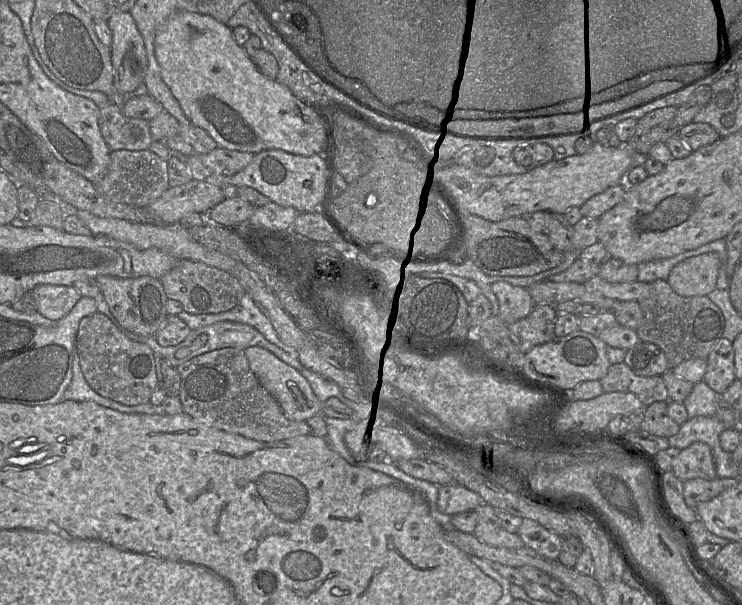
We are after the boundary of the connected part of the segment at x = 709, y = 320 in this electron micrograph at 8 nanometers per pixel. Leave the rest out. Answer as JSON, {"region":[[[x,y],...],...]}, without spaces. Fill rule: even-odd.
{"region":[[[665,280],[649,283],[647,296],[639,302],[643,312],[642,324],[636,330],[640,341],[656,344],[665,354],[669,370],[692,358],[707,359],[714,344],[723,336],[725,321],[721,310],[708,296],[682,297]]]}

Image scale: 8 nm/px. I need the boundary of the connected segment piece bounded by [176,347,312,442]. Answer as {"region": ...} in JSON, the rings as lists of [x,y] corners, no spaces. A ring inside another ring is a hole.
{"region":[[[230,347],[207,352],[178,365],[176,370],[181,378],[178,397],[181,401],[183,412],[200,423],[262,442],[279,441],[295,436],[312,434],[311,427],[306,421],[293,421],[285,416],[278,401],[261,385],[250,369],[245,350],[243,349]]]}

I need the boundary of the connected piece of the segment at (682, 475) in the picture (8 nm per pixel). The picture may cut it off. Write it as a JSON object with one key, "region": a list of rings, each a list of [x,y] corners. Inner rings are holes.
{"region":[[[694,442],[680,450],[673,460],[672,472],[682,482],[701,478],[713,480],[717,478],[711,448],[703,442]]]}

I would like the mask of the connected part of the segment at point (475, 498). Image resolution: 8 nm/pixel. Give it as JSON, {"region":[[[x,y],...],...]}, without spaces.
{"region":[[[451,483],[438,487],[437,508],[443,514],[453,516],[474,510],[484,504],[479,494],[460,484]]]}

